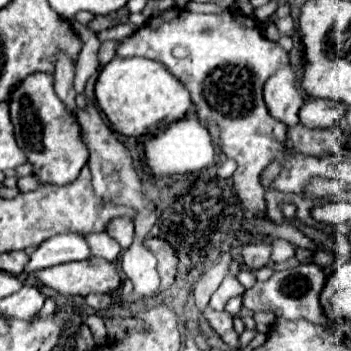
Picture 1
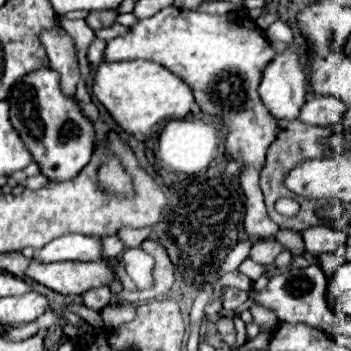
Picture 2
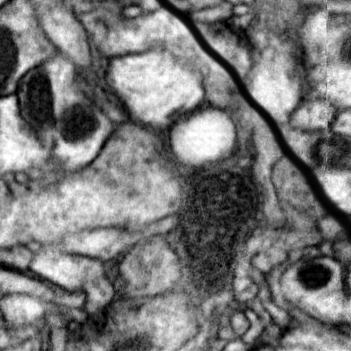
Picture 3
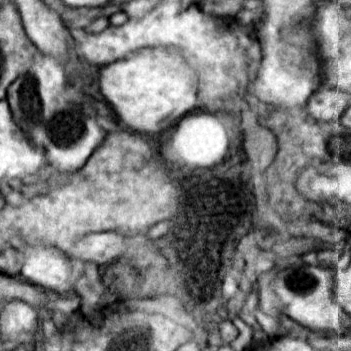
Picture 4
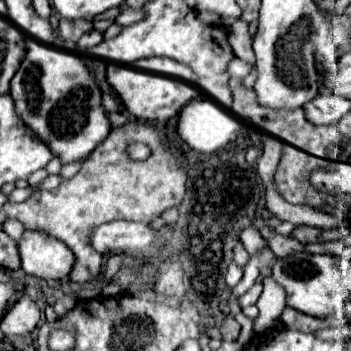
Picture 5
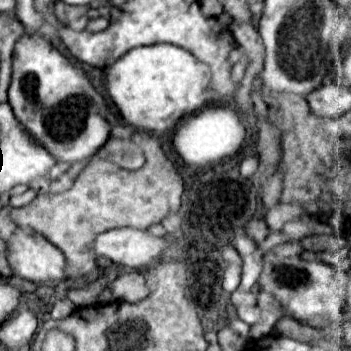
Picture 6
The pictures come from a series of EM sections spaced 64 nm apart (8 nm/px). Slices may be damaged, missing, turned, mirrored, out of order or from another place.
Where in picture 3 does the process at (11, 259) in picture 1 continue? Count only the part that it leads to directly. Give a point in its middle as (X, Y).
(19, 258)

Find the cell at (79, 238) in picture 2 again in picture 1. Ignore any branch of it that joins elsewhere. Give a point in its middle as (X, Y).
(64, 249)

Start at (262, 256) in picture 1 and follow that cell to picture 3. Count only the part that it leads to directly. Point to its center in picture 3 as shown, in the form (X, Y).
(291, 240)

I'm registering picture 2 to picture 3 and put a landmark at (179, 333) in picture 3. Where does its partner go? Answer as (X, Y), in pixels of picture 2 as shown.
(173, 337)

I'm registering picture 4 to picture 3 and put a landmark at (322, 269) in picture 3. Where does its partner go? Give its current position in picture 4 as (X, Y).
(308, 278)

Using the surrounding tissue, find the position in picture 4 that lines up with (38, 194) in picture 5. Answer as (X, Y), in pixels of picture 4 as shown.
(36, 199)

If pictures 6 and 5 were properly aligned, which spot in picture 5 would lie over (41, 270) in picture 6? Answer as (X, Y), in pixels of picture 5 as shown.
(44, 263)

